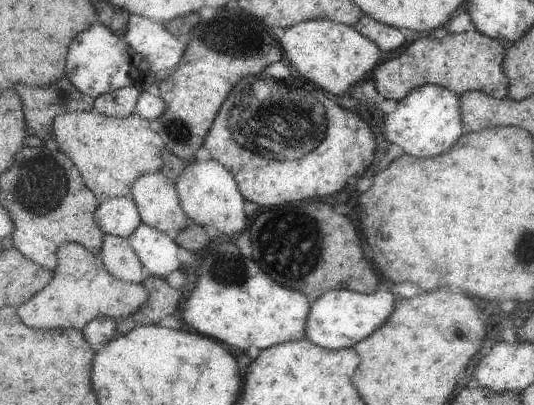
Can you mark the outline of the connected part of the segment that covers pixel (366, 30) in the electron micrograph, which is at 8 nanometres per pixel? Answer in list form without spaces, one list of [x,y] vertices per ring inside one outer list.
[[[364,16],[364,18],[356,21],[354,28],[362,36],[374,42],[380,50],[385,50],[386,53],[400,48],[404,44],[404,40],[406,40],[402,30],[396,30],[396,28],[390,28],[390,26],[384,26],[384,24],[378,24],[372,18],[368,18],[368,16]]]

